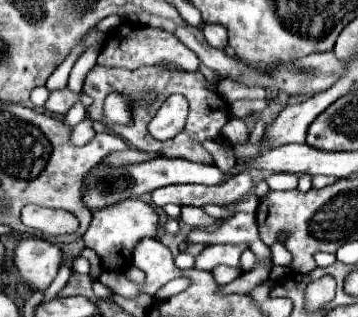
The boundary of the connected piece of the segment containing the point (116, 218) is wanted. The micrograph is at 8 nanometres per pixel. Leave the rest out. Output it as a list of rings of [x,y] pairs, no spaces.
[[[123,200],[119,204],[93,212],[93,220],[89,230],[83,236],[83,242],[87,248],[93,248],[99,254],[101,264],[107,266],[107,270],[125,272],[127,266],[131,266],[131,254],[133,254],[131,250],[141,238],[147,238],[147,236],[153,238],[157,232],[157,224],[159,224],[159,218],[149,204],[141,200]]]

